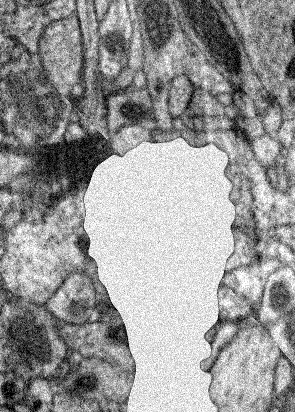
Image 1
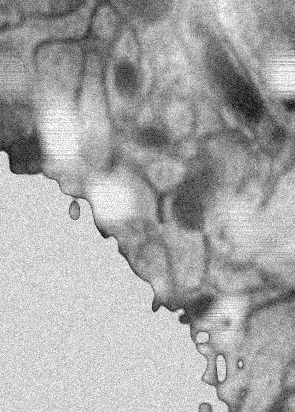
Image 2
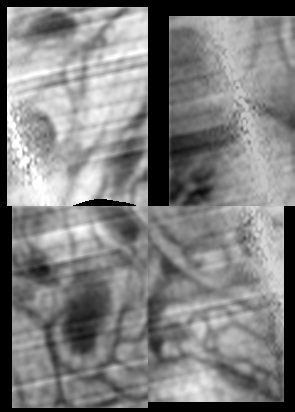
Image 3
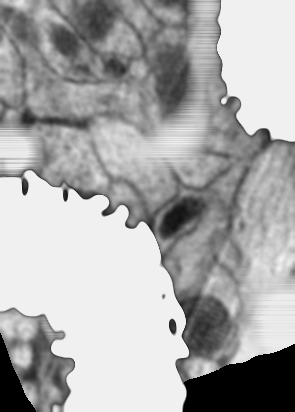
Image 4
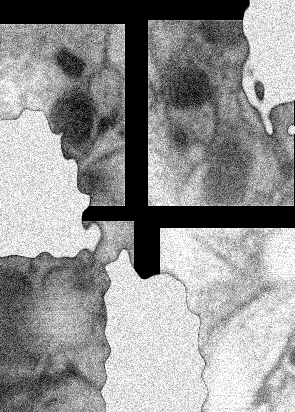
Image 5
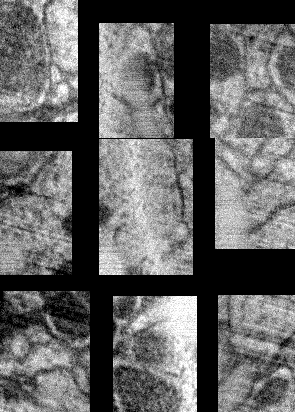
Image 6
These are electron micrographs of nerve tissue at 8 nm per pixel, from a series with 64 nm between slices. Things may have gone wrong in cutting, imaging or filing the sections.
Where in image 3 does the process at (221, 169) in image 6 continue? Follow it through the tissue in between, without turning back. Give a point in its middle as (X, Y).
(82, 393)

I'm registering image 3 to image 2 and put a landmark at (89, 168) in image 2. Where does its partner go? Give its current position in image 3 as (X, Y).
(275, 122)

